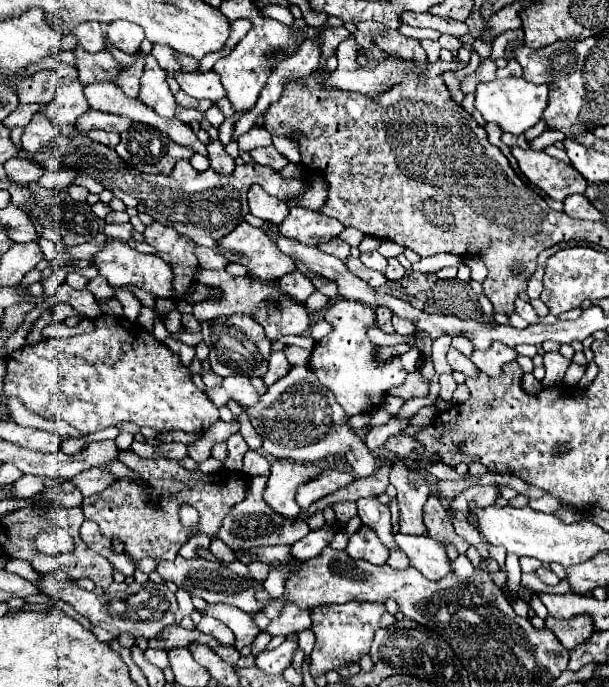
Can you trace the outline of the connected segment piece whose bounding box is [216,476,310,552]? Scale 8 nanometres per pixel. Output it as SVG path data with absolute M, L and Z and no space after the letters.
M266 476L250 478L246 500L240 502L236 508L232 508L228 518L224 518L220 532L216 534L234 552L238 552L238 550L252 550L252 548L270 546L270 544L290 544L292 546L300 538L304 538L306 532L310 530L306 522L296 522L296 520L290 520L290 518L280 518L280 514L276 514L268 504L264 504L264 498L262 498L264 486L266 486Z

